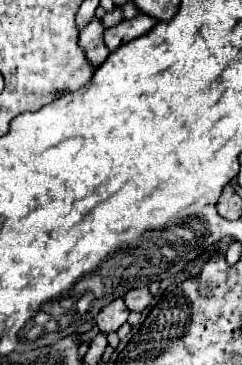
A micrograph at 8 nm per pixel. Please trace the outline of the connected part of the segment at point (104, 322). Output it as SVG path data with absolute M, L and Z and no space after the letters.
M117 298L97 314L95 322L101 332L109 334L109 332L117 332L127 322L127 318L129 318L127 306L125 306L123 298Z

